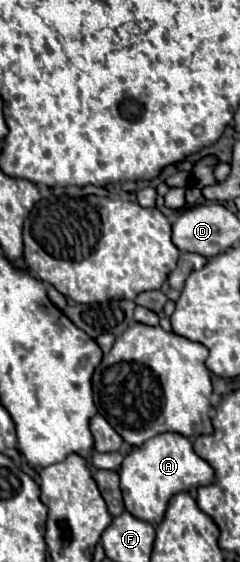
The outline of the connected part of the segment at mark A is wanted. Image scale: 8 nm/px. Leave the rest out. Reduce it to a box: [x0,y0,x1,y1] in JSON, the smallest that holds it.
[119,433,211,525]

